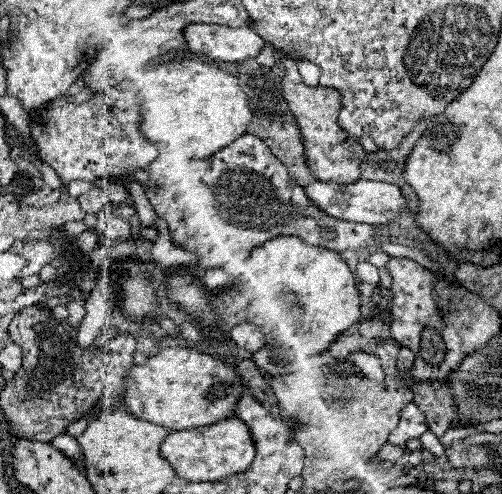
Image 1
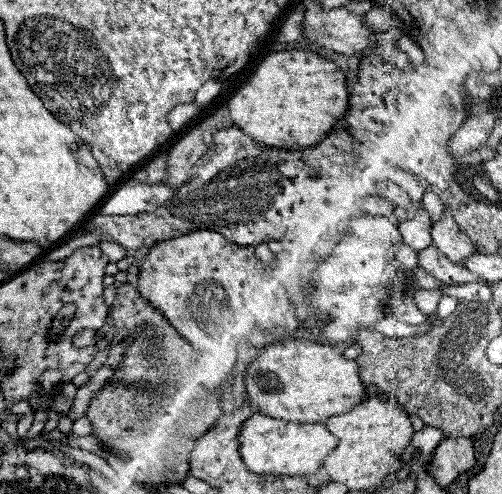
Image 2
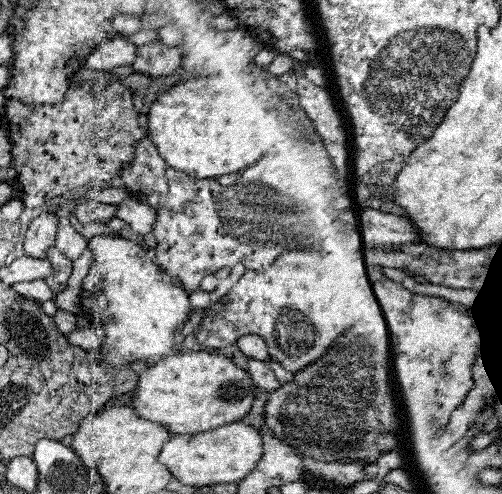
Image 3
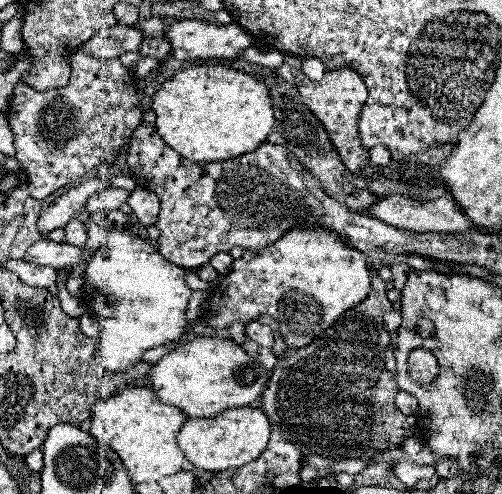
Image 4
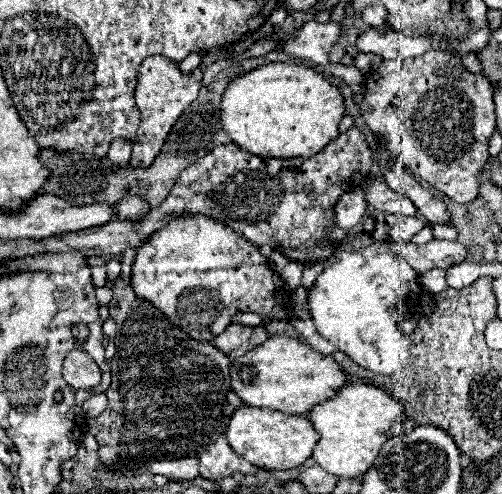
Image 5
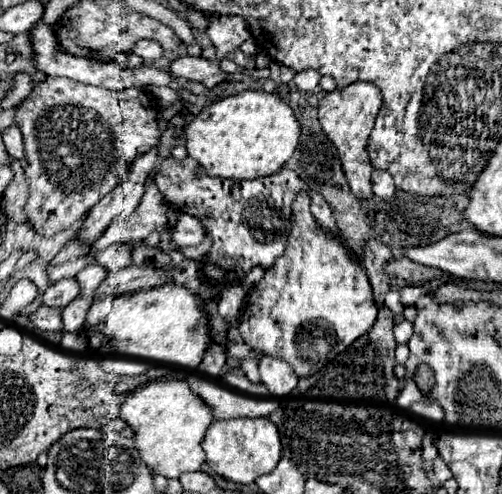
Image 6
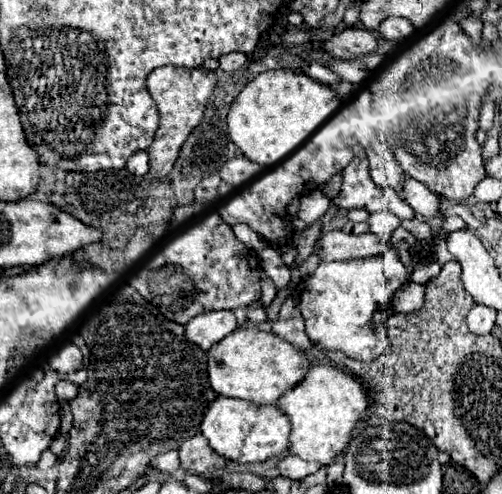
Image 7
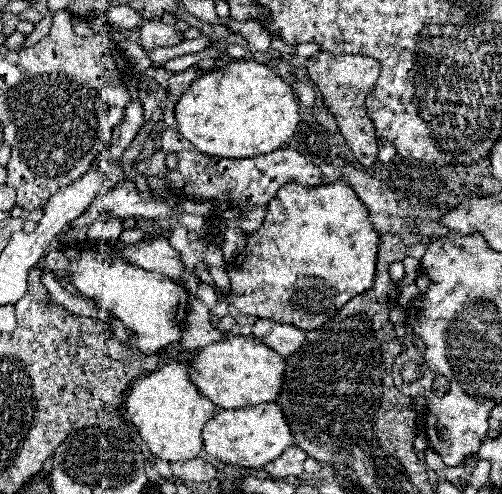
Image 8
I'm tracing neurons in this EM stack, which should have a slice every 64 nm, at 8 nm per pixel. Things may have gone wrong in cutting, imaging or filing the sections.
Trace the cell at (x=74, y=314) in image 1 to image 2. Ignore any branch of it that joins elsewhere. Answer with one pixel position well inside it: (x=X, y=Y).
(x=425, y=299)

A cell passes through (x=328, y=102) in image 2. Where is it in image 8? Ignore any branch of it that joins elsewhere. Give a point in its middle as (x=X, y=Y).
(x=243, y=111)

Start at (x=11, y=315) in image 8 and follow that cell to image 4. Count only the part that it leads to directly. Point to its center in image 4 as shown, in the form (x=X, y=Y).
(x=2, y=340)

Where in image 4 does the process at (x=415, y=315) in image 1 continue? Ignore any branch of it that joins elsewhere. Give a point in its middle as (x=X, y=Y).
(x=482, y=342)

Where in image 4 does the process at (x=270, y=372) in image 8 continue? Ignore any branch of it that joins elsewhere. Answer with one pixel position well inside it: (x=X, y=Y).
(x=206, y=376)

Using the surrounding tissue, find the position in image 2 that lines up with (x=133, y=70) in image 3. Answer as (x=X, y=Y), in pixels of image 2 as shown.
(x=356, y=38)

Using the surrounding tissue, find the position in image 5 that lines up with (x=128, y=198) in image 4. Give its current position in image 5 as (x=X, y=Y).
(x=373, y=198)

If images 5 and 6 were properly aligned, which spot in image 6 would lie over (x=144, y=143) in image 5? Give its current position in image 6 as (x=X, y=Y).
(x=358, y=174)

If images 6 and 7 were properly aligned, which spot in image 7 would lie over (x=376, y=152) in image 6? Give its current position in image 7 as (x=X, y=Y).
(x=149, y=132)

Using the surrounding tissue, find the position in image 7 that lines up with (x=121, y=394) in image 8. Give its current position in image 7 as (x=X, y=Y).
(x=365, y=388)

